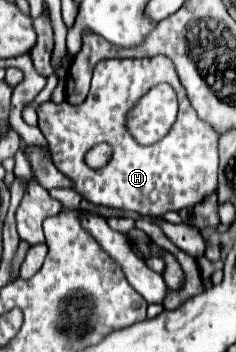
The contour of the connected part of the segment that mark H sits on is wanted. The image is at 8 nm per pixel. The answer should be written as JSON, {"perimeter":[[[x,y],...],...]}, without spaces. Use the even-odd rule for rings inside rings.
{"perimeter":[[[155,56],[147,62],[151,66],[135,64],[137,70],[143,70],[141,78],[145,86],[153,88],[167,82],[179,98],[177,124],[173,124],[169,134],[155,144],[141,146],[135,138],[125,138],[123,114],[117,114],[117,60],[101,60],[95,66],[91,90],[97,90],[97,94],[93,94],[91,100],[87,96],[79,106],[69,106],[67,102],[45,102],[37,108],[37,114],[39,128],[51,148],[53,164],[73,182],[75,192],[95,206],[131,210],[141,216],[161,216],[169,210],[179,212],[181,208],[199,204],[207,194],[215,192],[217,136],[213,136],[213,130],[207,124],[197,120],[197,114],[185,96],[185,88],[177,78],[175,64],[167,56]],[[103,142],[113,150],[111,160],[103,168],[93,170],[85,164],[85,154]]]}

